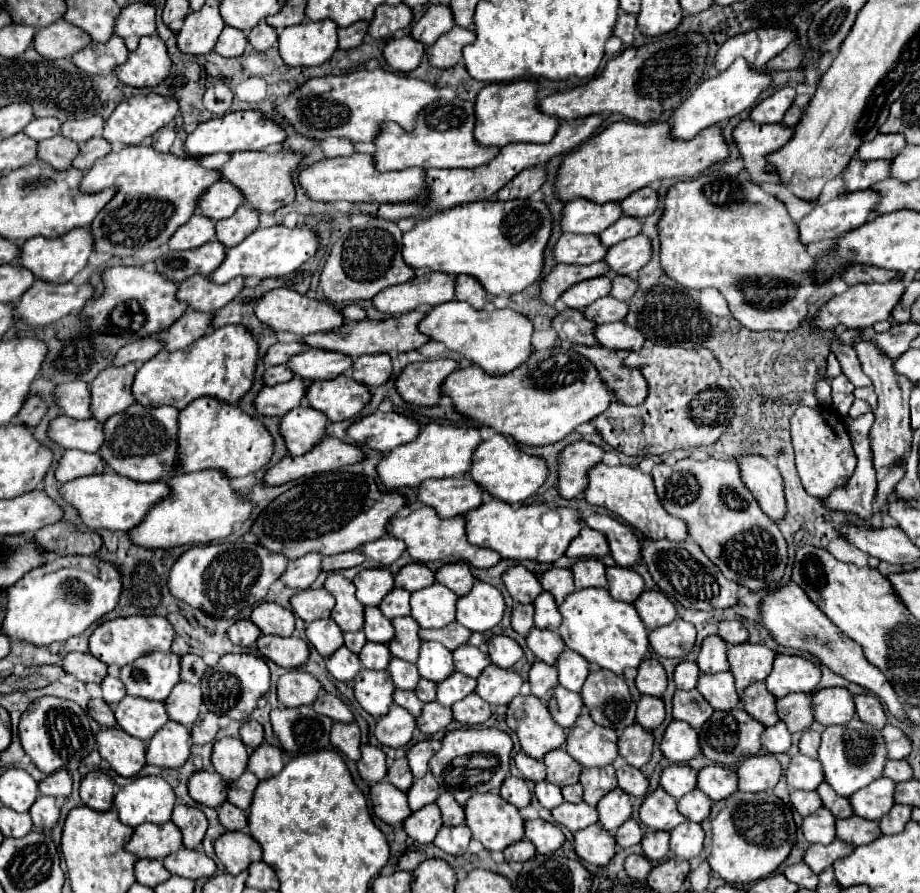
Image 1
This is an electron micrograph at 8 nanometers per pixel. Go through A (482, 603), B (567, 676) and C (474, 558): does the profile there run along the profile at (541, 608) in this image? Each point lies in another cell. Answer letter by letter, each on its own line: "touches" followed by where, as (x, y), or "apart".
A: apart
B: apart
C: apart

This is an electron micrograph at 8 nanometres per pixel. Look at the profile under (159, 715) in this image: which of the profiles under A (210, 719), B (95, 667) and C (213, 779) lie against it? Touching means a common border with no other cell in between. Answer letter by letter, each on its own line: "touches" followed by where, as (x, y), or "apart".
A: apart
B: apart
C: apart

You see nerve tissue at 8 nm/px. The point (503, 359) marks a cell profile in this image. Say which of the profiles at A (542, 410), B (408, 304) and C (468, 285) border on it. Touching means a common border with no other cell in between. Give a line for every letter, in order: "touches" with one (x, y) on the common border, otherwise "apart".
A: touches (500, 374)
B: touches (441, 303)
C: touches (469, 304)

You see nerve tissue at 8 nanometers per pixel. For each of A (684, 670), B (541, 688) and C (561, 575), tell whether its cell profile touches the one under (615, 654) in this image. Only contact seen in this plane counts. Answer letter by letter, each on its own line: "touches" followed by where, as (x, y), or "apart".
A: apart
B: apart
C: touches (565, 597)

